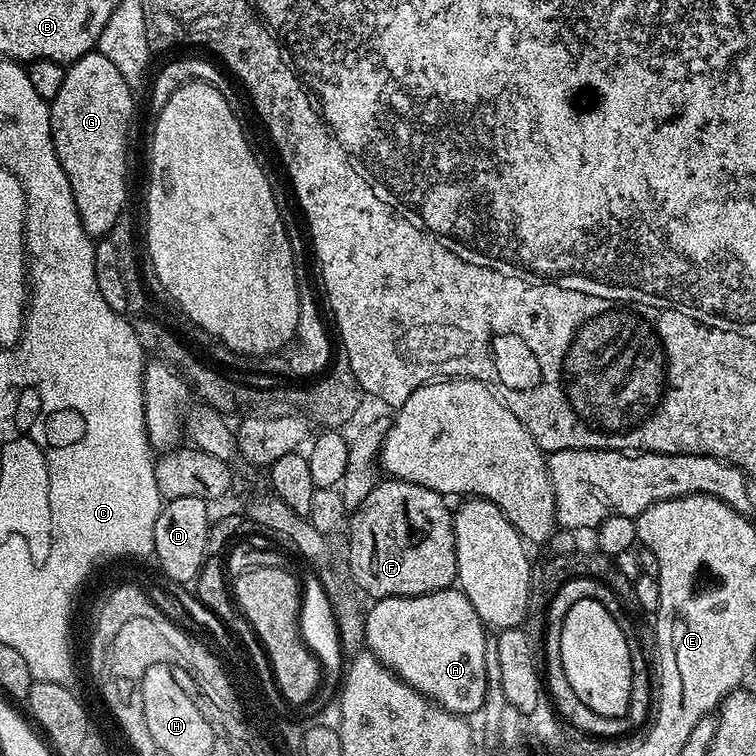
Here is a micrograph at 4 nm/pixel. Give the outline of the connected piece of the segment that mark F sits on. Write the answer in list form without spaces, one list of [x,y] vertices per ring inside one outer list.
[[[391,478],[381,479],[366,494],[366,498],[360,503],[359,508],[351,513],[346,524],[348,530],[348,572],[347,575],[364,591],[365,597],[381,600],[387,596],[421,596],[437,592],[443,588],[453,587],[456,579],[456,539],[454,538],[454,526],[452,525],[453,509],[448,509],[449,501],[434,490],[426,490],[426,486],[418,486],[414,482],[405,480],[394,480]]]

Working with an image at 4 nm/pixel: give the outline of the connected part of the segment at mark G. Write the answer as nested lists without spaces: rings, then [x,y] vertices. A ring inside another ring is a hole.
[[[93,50],[67,65],[62,86],[50,101],[54,150],[70,182],[74,206],[78,206],[78,218],[86,234],[93,238],[107,237],[118,218],[126,212],[124,203],[128,200],[128,123],[132,120],[132,92],[133,85],[128,84],[122,74],[118,74],[110,58]]]

